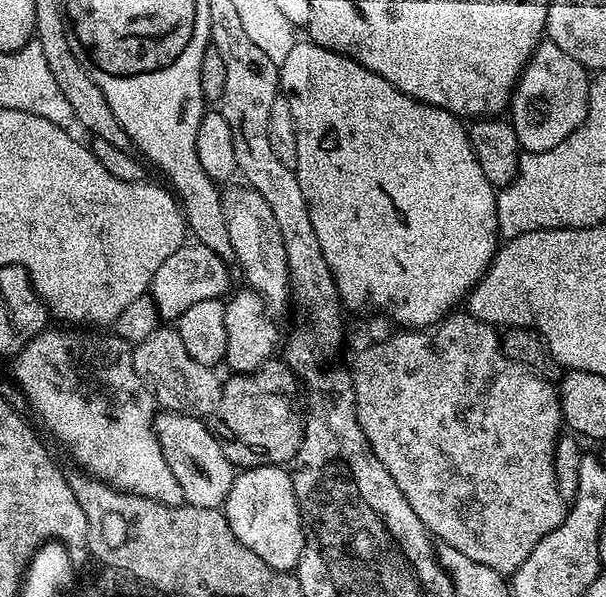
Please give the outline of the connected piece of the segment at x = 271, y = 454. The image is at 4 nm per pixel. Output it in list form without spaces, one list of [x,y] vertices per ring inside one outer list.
[[[273,358],[266,361],[257,372],[237,372],[229,377],[229,380],[223,381],[220,401],[210,420],[212,433],[216,435],[222,454],[226,454],[228,461],[240,470],[271,464],[291,465],[304,437],[304,416],[296,413],[296,408],[292,405],[296,400],[298,381],[291,366],[285,364],[283,359]]]

